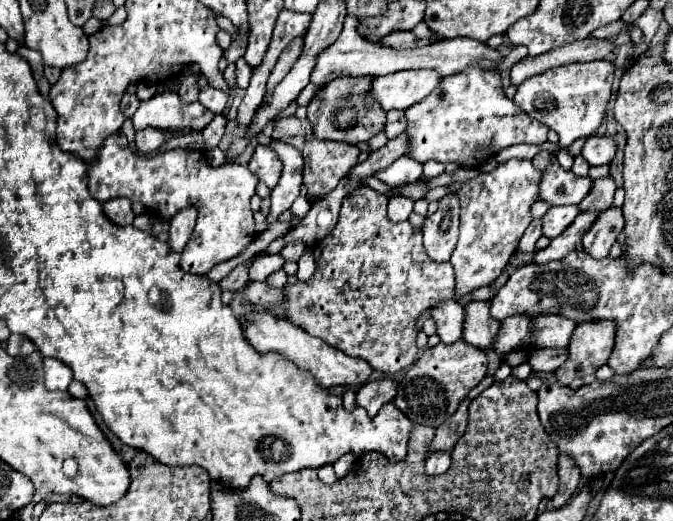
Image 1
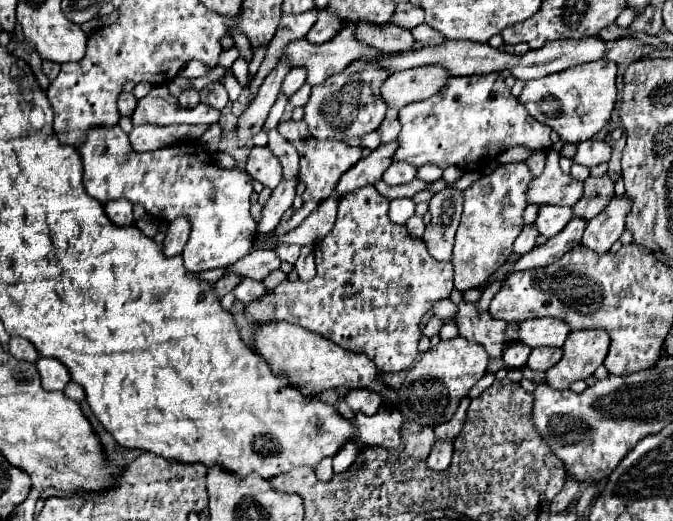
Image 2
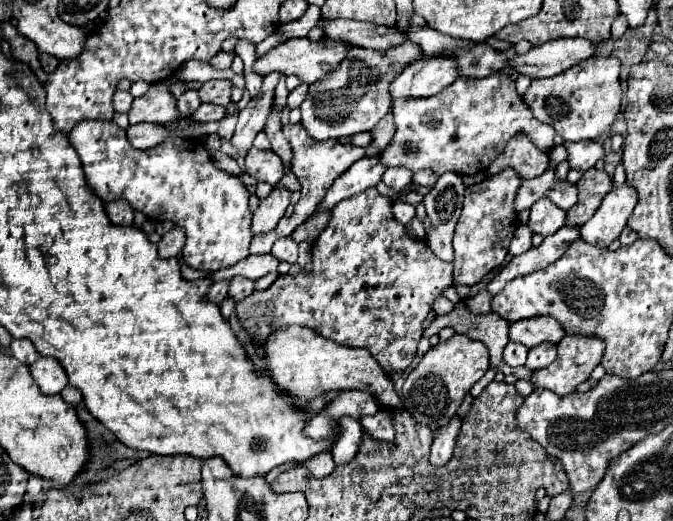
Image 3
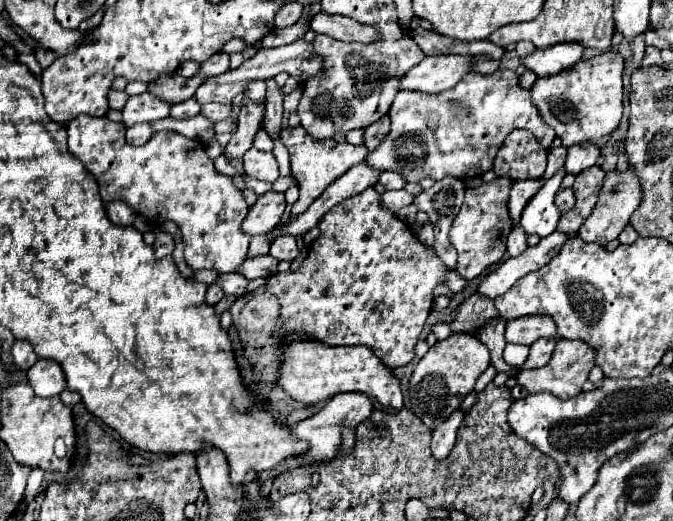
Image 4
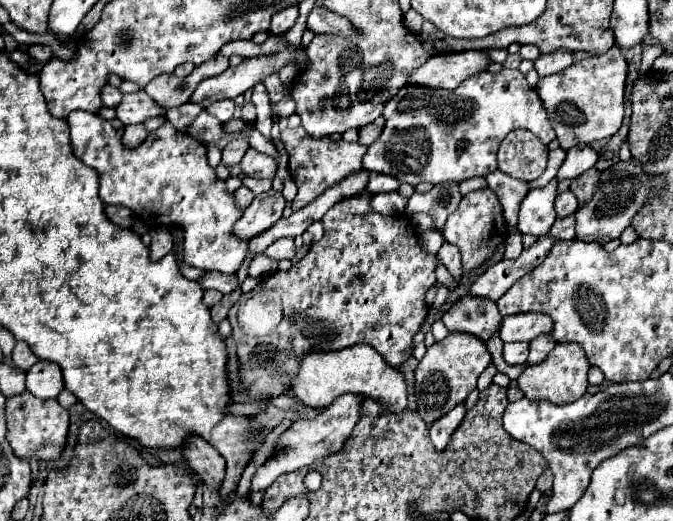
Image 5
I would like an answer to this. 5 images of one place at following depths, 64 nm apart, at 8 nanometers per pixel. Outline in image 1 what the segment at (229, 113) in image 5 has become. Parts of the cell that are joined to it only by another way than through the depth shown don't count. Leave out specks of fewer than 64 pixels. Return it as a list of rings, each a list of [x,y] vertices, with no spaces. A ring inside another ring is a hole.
[[[156,92],[150,100],[140,102],[140,108],[132,117],[136,130],[142,128],[160,128],[160,130],[182,130],[194,128],[202,130],[212,122],[214,114],[206,110],[200,102],[186,104],[178,98],[176,92]]]

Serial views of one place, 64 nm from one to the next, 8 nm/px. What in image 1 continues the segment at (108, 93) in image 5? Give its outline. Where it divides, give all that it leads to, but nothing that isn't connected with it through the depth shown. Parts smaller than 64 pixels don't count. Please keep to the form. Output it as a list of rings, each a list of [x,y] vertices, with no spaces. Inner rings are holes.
[[[126,94],[126,96],[122,98],[122,102],[120,102],[122,114],[124,114],[126,118],[132,118],[132,114],[134,114],[136,108],[138,108],[138,104],[140,104],[140,100],[138,100],[134,94]]]

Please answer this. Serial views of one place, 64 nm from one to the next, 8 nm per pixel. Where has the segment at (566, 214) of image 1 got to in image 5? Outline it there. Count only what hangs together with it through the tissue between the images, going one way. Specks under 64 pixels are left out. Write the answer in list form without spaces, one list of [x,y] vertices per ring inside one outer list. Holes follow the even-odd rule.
[[[552,180],[548,186],[530,190],[522,198],[520,212],[518,212],[518,230],[522,234],[542,236],[550,230],[550,226],[556,220],[556,212],[554,212],[556,186],[558,182]]]

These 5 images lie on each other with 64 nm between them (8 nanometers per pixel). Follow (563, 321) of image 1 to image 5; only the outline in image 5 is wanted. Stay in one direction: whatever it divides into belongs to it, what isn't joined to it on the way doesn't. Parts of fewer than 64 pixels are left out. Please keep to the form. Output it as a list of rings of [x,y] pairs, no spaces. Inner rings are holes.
[[[512,314],[510,318],[502,318],[500,338],[502,342],[530,342],[550,330],[552,320],[546,314]]]

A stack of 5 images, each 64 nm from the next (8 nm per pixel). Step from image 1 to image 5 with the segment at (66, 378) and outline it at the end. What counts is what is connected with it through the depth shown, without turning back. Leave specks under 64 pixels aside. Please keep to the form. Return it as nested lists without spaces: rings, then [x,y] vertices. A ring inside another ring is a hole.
[[[38,360],[26,372],[26,388],[40,400],[56,398],[64,390],[64,380],[60,366],[48,360]]]

